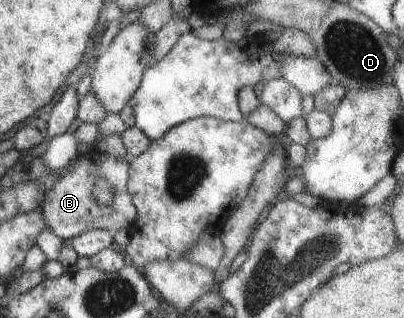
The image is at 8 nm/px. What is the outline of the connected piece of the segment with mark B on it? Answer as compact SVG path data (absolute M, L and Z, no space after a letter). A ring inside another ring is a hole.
M90 151L84 155L79 155L78 159L74 161L72 169L68 169L54 185L52 189L44 192L42 201L39 203L40 215L46 223L46 227L50 230L58 239L62 239L65 244L70 238L73 238L75 235L78 235L82 232L88 231L89 229L107 229L111 232L116 232L118 229L129 230L131 224L134 221L136 215L136 209L132 205L131 197L126 193L126 182L128 179L128 162L124 161L123 157L108 157L108 155L102 155L98 151ZM102 179L110 185L112 189L112 203L110 205L98 205L95 203L92 198L92 187L94 183Z

